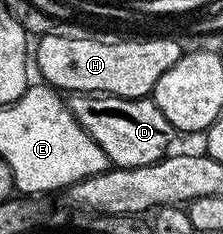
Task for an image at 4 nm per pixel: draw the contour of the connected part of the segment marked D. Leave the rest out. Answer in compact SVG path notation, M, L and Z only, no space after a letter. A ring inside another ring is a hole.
M73 94L68 102L79 125L102 147L103 153L115 168L140 168L158 162L165 156L167 145L176 133L155 101L148 97Z

